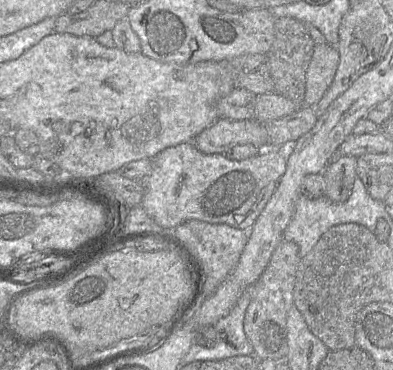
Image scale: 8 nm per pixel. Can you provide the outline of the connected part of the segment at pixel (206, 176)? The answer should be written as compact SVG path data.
M192 142L166 148L152 159L152 171L144 179L145 194L141 206L158 226L168 231L189 220L227 224L236 229L250 230L286 171L287 150L269 147L255 157L232 161L223 154L202 153Z

